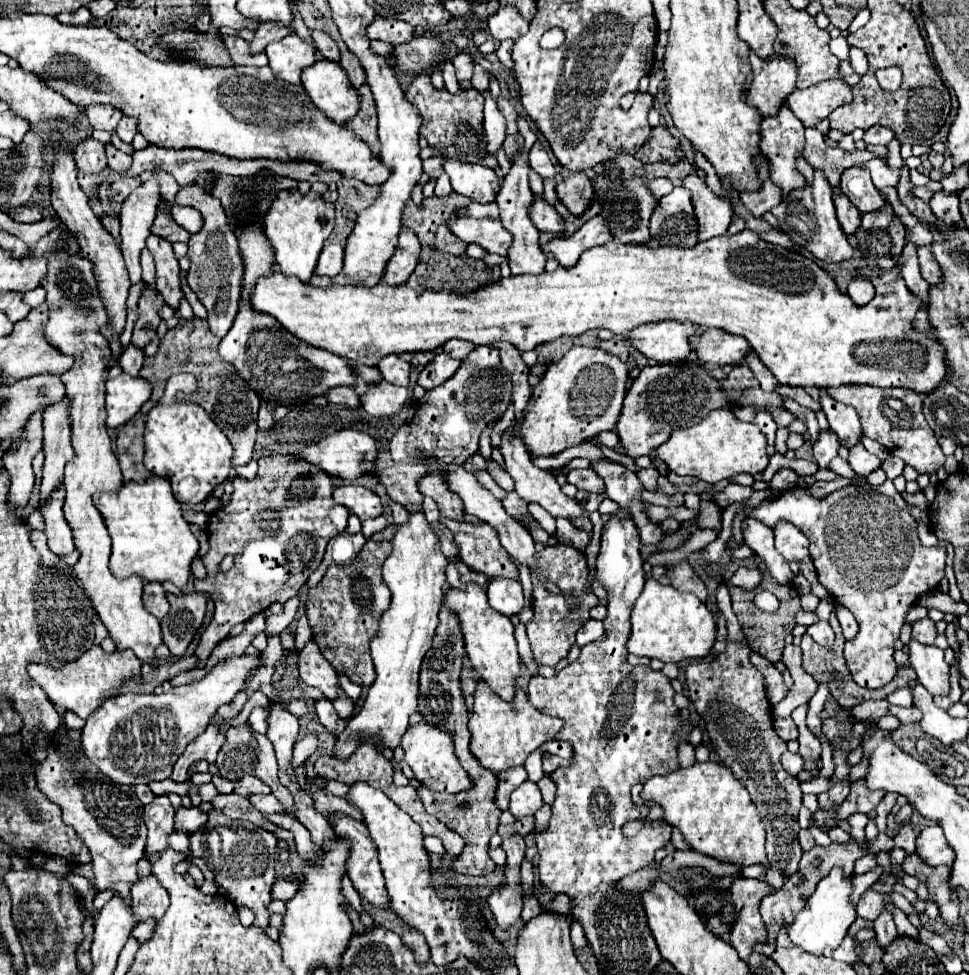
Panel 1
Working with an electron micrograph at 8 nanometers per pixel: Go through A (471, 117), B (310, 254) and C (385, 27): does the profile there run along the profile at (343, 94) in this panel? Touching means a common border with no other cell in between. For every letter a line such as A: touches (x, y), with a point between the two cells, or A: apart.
A: apart
B: apart
C: apart

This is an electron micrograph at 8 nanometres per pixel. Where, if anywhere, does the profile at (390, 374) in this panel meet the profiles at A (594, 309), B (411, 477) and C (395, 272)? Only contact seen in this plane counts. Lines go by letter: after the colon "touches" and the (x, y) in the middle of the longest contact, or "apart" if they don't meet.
A: touches (386, 355)
B: apart
C: apart

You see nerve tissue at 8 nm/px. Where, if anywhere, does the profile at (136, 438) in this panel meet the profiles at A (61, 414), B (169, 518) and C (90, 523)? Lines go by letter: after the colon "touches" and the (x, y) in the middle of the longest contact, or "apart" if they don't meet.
A: apart
B: touches (136, 480)
C: touches (119, 466)

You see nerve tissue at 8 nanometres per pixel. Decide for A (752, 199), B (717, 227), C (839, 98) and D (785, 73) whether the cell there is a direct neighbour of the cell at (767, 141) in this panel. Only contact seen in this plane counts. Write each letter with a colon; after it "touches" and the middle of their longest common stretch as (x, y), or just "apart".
A: touches (771, 177)
B: apart
C: touches (795, 115)
D: touches (776, 114)

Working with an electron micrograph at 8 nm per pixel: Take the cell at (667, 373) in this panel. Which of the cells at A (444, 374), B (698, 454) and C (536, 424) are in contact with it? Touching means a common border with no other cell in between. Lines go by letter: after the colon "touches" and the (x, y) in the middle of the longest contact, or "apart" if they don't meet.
A: apart
B: touches (689, 427)
C: touches (621, 409)

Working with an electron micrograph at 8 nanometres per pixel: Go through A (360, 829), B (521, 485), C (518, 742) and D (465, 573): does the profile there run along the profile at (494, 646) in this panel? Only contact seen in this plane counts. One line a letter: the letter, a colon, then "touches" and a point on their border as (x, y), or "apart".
A: apart
B: apart
C: touches (499, 695)
D: touches (475, 583)

